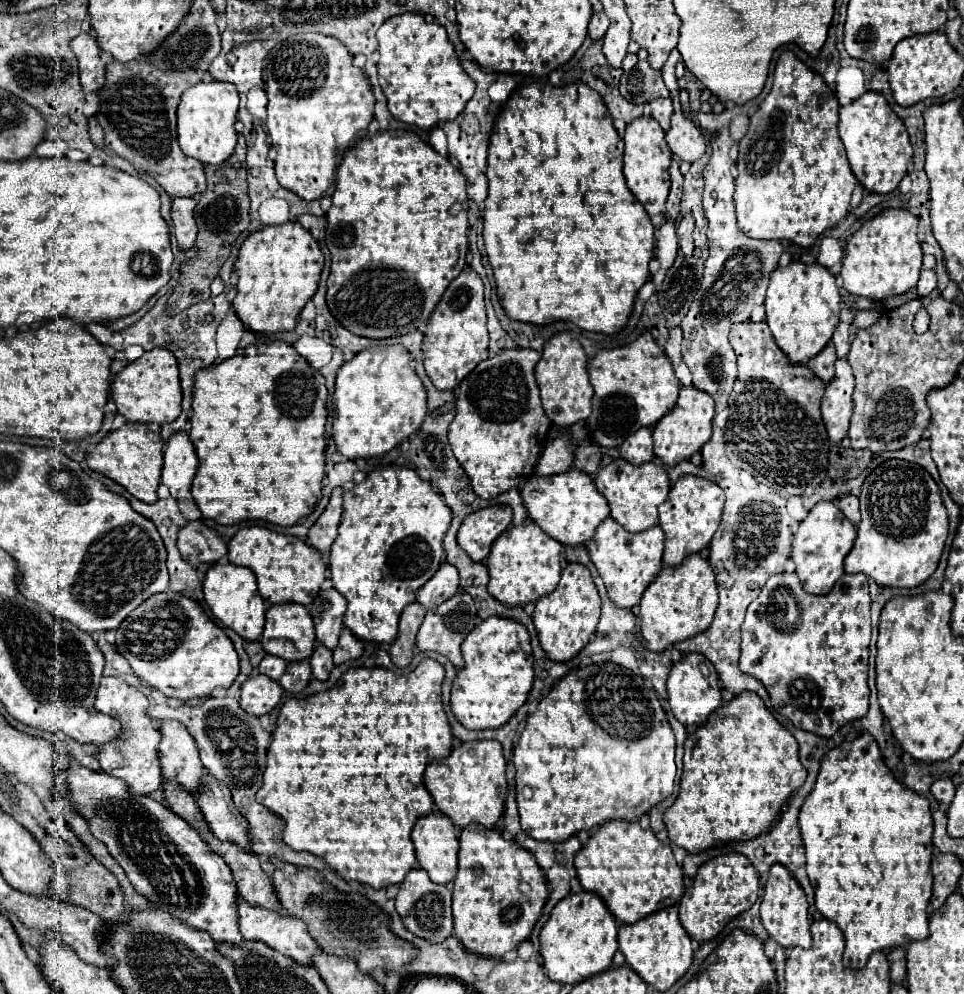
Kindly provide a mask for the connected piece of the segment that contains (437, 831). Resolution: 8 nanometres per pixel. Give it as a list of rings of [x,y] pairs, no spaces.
[[[429,813],[417,819],[411,839],[415,845],[415,855],[431,877],[433,883],[447,885],[457,873],[457,853],[459,839],[457,827],[443,813]]]

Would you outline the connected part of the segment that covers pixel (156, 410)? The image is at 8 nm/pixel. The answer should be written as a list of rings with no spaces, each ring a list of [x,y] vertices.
[[[155,347],[145,351],[133,363],[127,363],[115,377],[111,385],[111,397],[117,405],[117,411],[127,421],[139,423],[169,423],[175,421],[181,413],[181,385],[179,385],[179,367],[177,359],[169,349]]]

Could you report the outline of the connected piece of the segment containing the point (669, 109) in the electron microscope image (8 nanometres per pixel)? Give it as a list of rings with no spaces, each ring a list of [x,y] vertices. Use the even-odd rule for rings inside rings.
[[[653,99],[651,101],[651,117],[661,125],[663,131],[669,131],[669,119],[673,115],[673,99]]]

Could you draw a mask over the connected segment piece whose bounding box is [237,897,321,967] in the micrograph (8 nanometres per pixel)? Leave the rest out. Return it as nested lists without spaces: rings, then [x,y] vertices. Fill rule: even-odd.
[[[237,897],[237,909],[239,909],[239,929],[241,929],[241,935],[243,939],[251,939],[251,941],[261,941],[269,947],[273,947],[275,951],[283,953],[285,957],[291,957],[295,963],[299,963],[301,967],[311,967],[313,965],[313,957],[317,953],[321,953],[321,947],[319,943],[309,935],[307,927],[291,917],[291,915],[285,915],[285,913],[269,913],[265,909],[255,909],[251,905],[247,905],[241,897]]]

